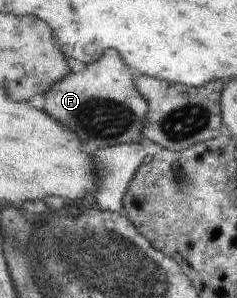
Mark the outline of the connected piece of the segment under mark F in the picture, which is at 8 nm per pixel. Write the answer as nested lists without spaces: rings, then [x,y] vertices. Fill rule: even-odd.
[[[107,50],[99,59],[86,64],[85,70],[71,71],[47,88],[43,110],[65,124],[65,128],[71,128],[83,144],[108,147],[119,143],[141,143],[141,129],[149,105],[137,90],[135,74],[117,51]]]

